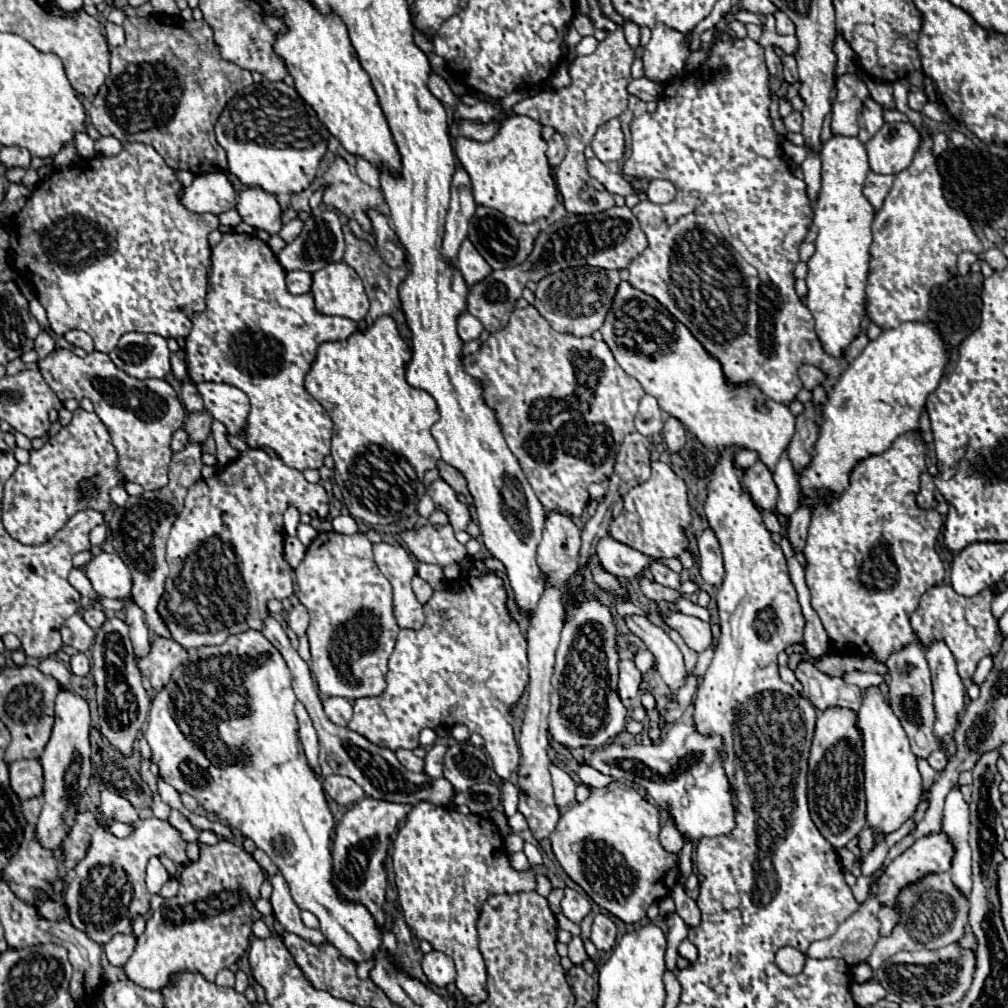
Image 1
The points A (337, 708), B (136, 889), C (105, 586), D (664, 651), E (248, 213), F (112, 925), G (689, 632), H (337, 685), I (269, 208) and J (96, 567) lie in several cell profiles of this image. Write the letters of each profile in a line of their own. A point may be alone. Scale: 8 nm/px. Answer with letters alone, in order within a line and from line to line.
A
B F
C J
D
E I
G
H

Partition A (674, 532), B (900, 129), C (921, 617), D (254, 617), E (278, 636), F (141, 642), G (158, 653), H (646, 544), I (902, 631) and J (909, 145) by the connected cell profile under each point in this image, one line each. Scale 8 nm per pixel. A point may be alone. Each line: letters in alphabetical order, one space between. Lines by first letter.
A H
B J
C
D
E
F
G
I

